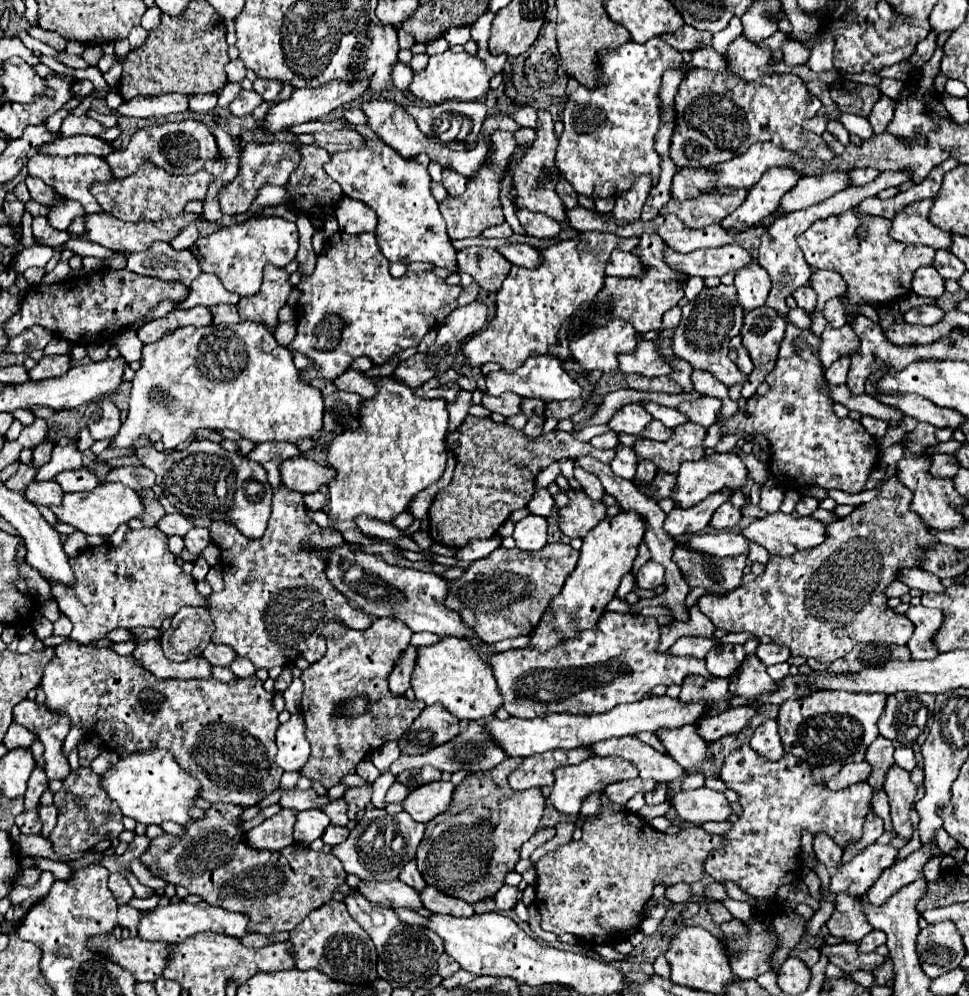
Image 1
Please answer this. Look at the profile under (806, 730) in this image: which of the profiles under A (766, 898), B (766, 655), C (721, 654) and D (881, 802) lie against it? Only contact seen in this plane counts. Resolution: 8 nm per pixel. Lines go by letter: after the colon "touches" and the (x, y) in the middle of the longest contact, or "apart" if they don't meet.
A: touches (800, 758)
B: apart
C: apart
D: apart

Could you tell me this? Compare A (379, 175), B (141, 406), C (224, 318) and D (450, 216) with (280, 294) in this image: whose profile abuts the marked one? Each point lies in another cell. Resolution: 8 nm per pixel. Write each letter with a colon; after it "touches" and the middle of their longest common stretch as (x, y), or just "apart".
A: apart
B: touches (259, 322)
C: touches (238, 313)
D: apart

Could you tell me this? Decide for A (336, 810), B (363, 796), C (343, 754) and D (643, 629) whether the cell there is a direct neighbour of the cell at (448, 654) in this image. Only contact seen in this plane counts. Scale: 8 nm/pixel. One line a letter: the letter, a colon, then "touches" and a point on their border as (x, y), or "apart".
A: apart
B: apart
C: touches (422, 700)
D: touches (497, 685)

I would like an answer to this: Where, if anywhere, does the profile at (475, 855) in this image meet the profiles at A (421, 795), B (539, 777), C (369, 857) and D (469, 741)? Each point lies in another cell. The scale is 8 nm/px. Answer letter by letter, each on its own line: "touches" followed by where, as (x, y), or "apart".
A: touches (449, 807)
B: touches (524, 788)
C: touches (421, 841)
D: touches (490, 768)

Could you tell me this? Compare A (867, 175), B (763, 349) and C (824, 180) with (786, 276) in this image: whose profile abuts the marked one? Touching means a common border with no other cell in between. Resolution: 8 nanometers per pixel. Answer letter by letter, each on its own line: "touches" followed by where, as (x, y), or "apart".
A: touches (867, 183)
B: touches (775, 311)
C: touches (817, 203)

